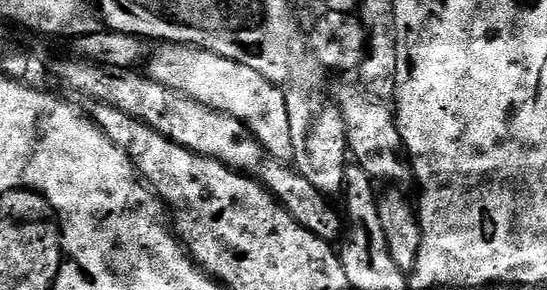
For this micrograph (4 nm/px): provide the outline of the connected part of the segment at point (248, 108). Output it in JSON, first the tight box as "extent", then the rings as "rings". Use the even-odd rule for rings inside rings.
{"extent":[147,44,294,163],"rings":[[[172,44],[165,50],[168,50],[165,54],[147,59],[147,77],[166,88],[198,100],[198,104],[206,104],[218,112],[234,116],[260,141],[262,148],[270,152],[270,156],[280,162],[291,163],[294,143],[290,140],[290,115],[286,112],[286,94],[281,87],[266,80],[266,76],[259,72],[254,72],[254,68],[246,68],[246,64],[226,60],[209,50],[199,50],[197,46]]]}

